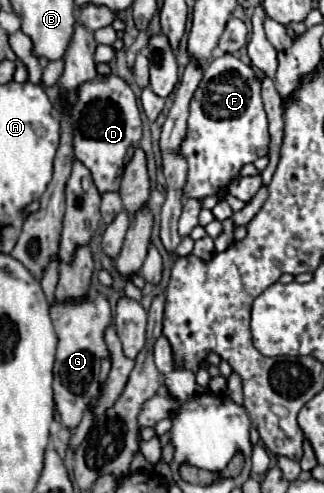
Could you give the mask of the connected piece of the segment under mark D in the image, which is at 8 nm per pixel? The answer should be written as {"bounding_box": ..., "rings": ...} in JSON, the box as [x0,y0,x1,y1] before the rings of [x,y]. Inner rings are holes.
{"bounding_box":[58,76,142,192],"rings":[[[96,76],[88,82],[84,82],[84,86],[80,86],[76,90],[76,100],[70,102],[68,94],[60,88],[58,92],[58,106],[60,110],[70,110],[70,124],[74,130],[74,154],[76,158],[92,172],[94,184],[100,192],[110,192],[110,190],[118,190],[120,188],[120,174],[124,170],[124,166],[130,162],[134,150],[140,144],[142,138],[142,120],[140,120],[140,112],[138,112],[138,104],[136,104],[136,96],[132,92],[132,88],[118,76]]]}

